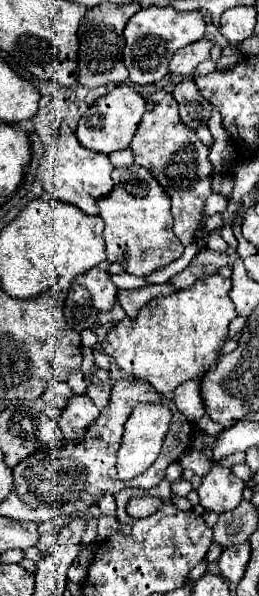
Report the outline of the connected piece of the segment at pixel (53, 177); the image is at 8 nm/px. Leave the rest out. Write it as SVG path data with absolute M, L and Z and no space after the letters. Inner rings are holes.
M64 122L60 128L60 136L58 142L46 146L44 150L44 158L42 158L42 184L44 190L54 196L56 200L68 202L68 204L76 204L82 212L86 214L98 214L96 208L96 200L104 194L108 194L114 186L110 174L114 170L114 166L110 164L108 156L102 152L92 152L88 148L84 148L78 140L74 130Z

